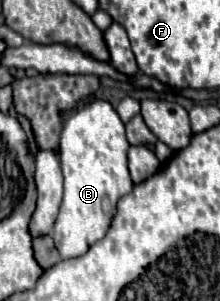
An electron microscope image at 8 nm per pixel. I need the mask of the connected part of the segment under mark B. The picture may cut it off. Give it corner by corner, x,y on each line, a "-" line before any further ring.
86,102
66,118
58,150
64,174
64,200
52,230
62,260
86,254
94,242
106,236
116,214
118,198
126,196
134,186
128,172
128,148
130,144
124,134
124,122
118,118
110,102

